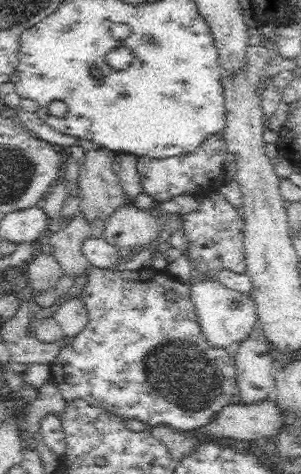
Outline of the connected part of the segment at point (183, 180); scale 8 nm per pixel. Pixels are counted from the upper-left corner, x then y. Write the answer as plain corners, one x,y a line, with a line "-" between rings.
220,130
207,136
206,140
187,153
162,158
135,155
134,169
138,173
138,187
142,189
143,194
147,194
159,204
183,195
200,198
210,193
217,193
228,181
226,174
228,152
226,139

